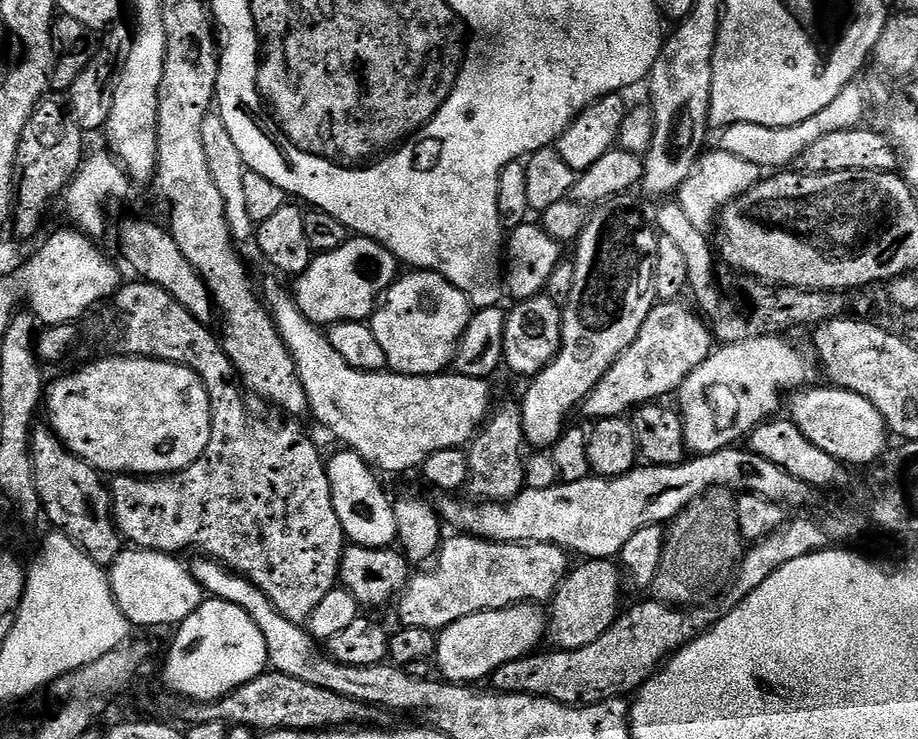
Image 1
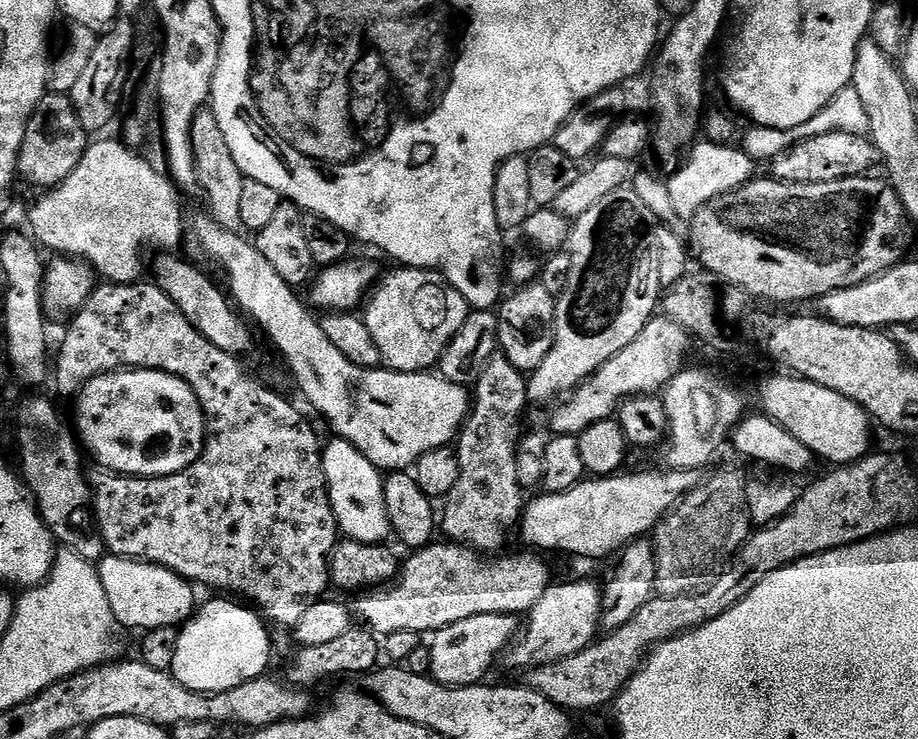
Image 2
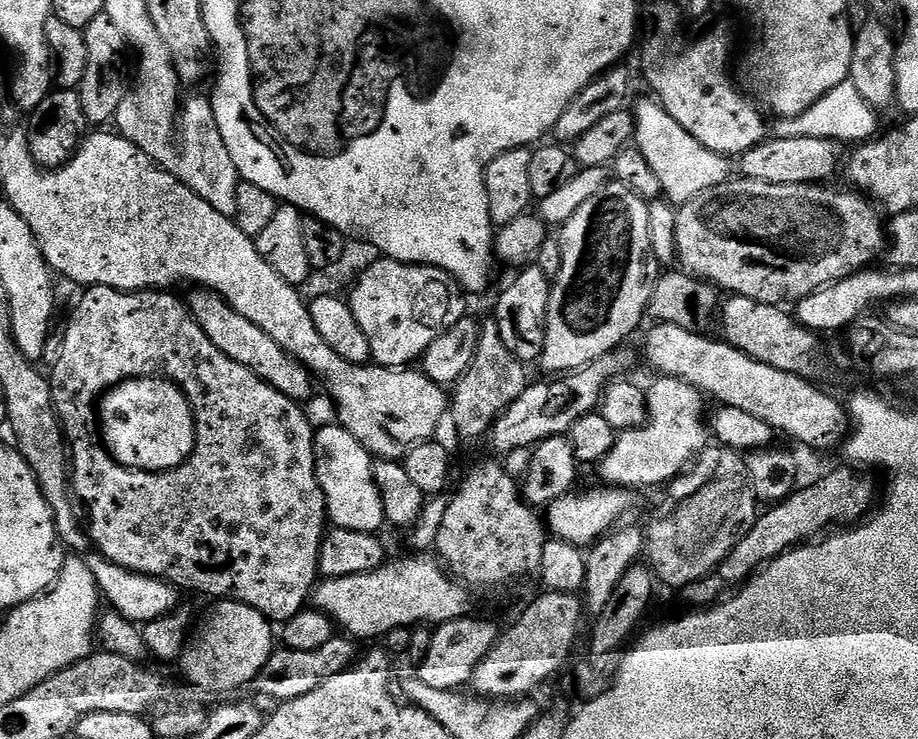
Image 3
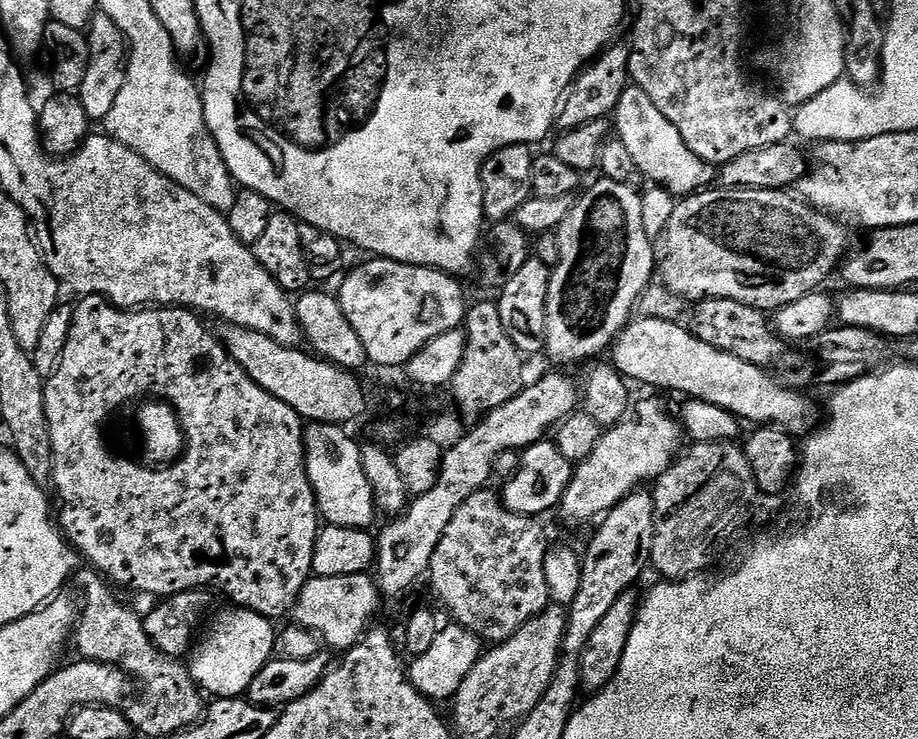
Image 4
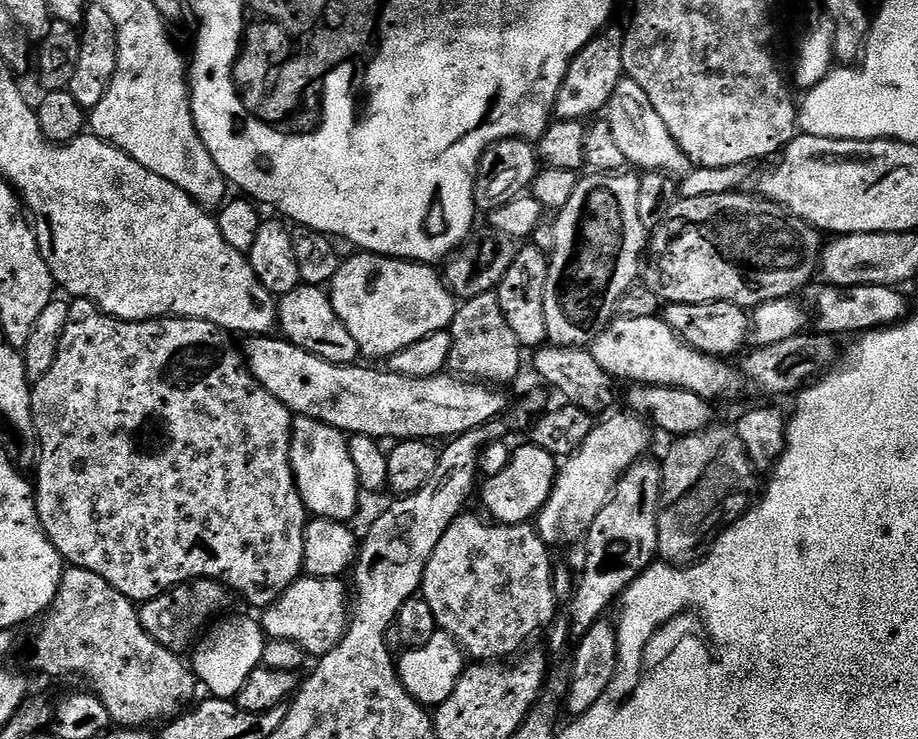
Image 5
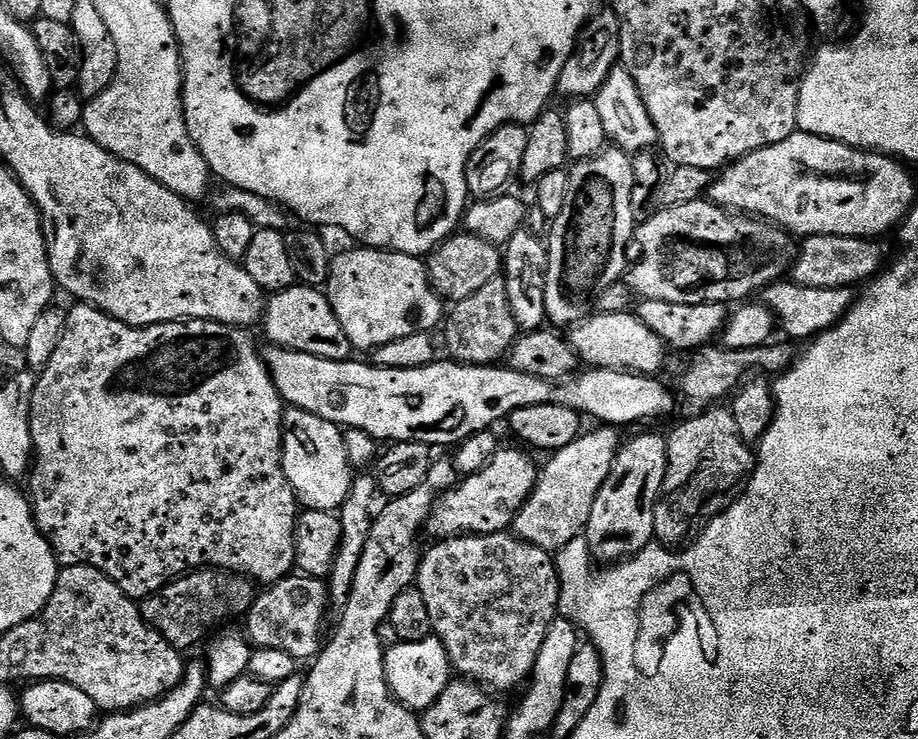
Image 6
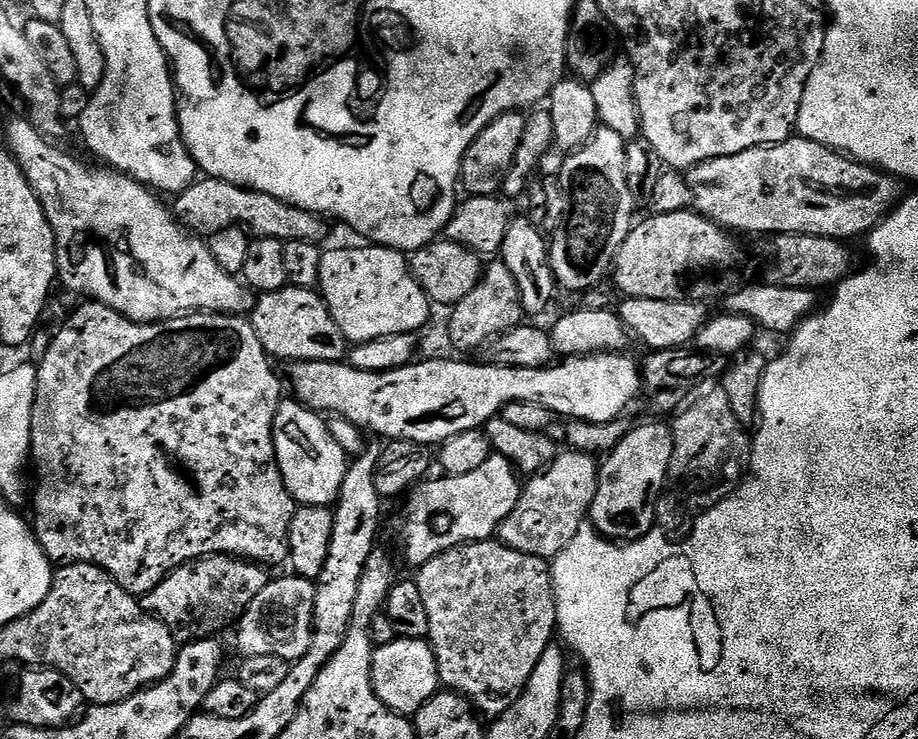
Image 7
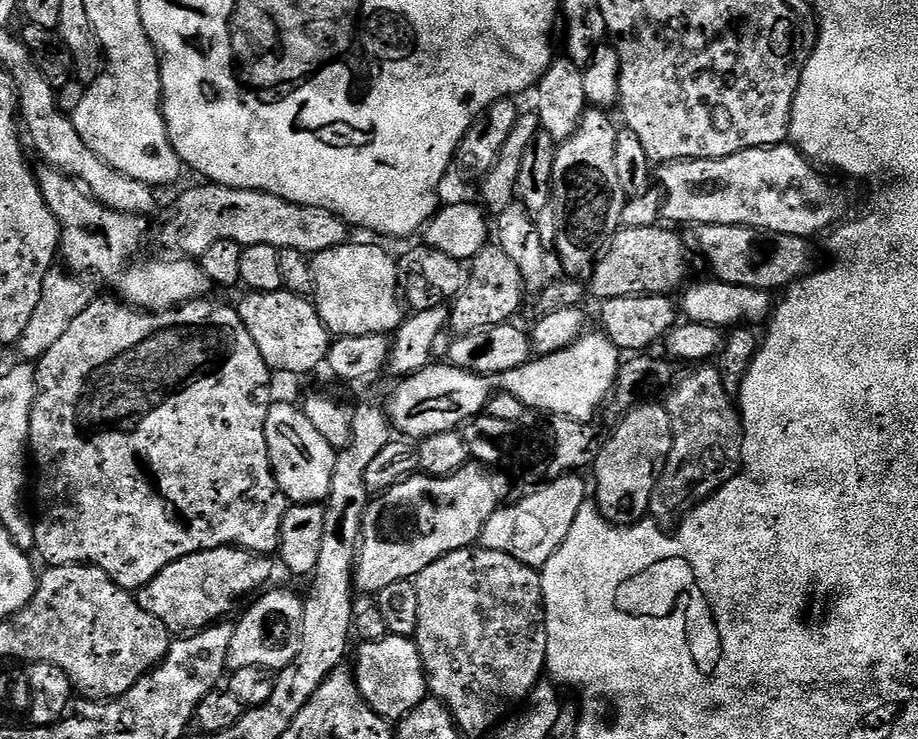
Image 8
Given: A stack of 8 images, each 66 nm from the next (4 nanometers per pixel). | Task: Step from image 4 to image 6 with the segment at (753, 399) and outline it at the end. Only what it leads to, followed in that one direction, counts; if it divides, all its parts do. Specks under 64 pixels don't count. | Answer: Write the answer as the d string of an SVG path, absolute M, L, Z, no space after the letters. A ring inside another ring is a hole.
M631 311L589 315L588 319L571 329L570 343L577 357L592 368L614 368L650 377L655 377L656 371L663 366L666 351L664 340Z

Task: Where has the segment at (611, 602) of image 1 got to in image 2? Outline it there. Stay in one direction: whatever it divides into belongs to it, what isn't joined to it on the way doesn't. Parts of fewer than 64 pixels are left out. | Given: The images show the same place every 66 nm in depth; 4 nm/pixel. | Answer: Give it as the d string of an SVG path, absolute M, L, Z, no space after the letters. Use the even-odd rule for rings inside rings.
M568 580L565 584L549 584L546 594L542 594L542 598L538 598L538 602L534 602L534 606L526 613L528 632L521 631L517 635L511 647L503 653L502 660L512 668L527 670L553 664L586 650L601 631L603 598L601 585L596 585L592 580Z

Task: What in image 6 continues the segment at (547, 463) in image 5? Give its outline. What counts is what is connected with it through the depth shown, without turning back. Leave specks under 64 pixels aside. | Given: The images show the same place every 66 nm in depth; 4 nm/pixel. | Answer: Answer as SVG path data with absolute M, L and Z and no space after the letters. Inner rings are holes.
M505 447L492 459L490 466L472 476L463 477L439 501L430 521L430 532L432 528L437 541L465 534L485 536L491 532L508 532L515 525L516 516L532 496L538 481L538 464L536 468L535 462L527 456L529 453L516 448Z

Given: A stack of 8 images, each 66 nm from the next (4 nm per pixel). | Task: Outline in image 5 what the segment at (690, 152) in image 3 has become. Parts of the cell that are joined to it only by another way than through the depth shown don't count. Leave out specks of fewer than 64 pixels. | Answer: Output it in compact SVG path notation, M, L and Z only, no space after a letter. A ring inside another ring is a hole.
M625 78L620 81L618 90L614 90L608 103L606 119L629 165L637 164L640 170L655 170L669 174L683 174L689 171L688 155L678 146L678 142L674 142L670 130L666 130L666 122L658 118L658 110L650 106L646 90L642 90L642 86L638 86L633 80Z

